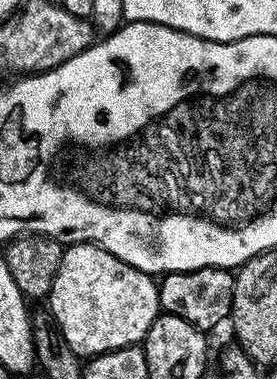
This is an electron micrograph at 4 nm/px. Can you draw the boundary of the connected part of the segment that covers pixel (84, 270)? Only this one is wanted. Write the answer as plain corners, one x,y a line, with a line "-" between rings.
73,242
65,249
46,306
60,337
84,360
143,343
150,324
162,313
153,275
143,274
92,242

